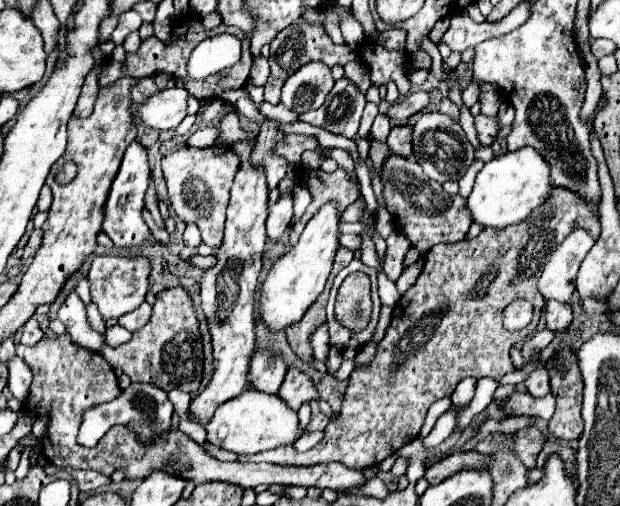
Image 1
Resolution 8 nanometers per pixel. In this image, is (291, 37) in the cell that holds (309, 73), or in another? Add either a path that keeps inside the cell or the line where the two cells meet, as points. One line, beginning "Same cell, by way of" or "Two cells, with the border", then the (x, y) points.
Two cells, with the border (281, 103), (281, 89), (284, 82), (294, 72), (302, 68), (304, 64), (320, 61), (324, 62), (331, 69)

